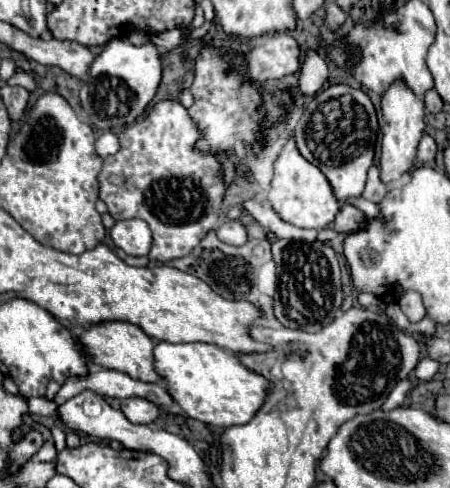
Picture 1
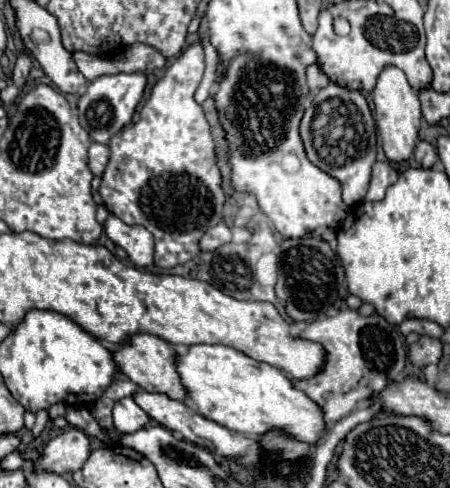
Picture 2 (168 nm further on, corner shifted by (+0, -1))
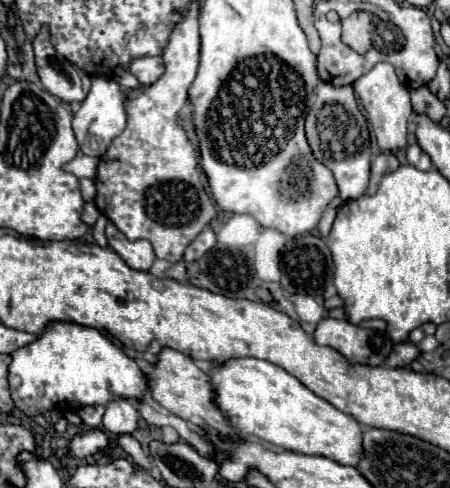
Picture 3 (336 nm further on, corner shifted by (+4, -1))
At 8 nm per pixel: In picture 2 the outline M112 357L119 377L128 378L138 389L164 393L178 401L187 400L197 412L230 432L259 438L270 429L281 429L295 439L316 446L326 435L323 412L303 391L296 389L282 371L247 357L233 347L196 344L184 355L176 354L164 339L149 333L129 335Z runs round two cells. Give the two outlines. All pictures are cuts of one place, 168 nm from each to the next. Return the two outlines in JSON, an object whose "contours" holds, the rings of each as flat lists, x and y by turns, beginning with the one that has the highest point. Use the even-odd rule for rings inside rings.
{"contours":[[[134,333,129,335,126,341,120,345,121,347,112,353,119,377,133,381,140,390,164,393,167,397,178,401,186,400,186,390,175,367,176,351,170,344,153,334]],[[196,344,188,346,187,353,175,356,175,367,180,381,186,390,186,400,195,406,197,412,206,419,211,419,230,432,243,434,249,438,259,438,270,429,281,429,295,439,316,446,316,443,326,435,326,425,323,412,303,391,296,389,292,380,282,371,247,357,233,347,224,345]]]}

